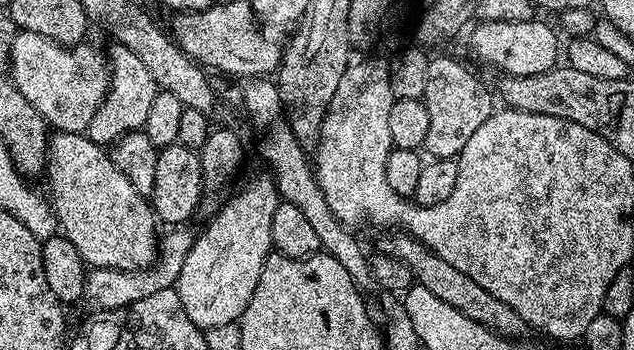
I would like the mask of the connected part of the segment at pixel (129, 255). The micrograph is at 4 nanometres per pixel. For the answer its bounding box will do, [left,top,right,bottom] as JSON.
[44,132,160,269]

